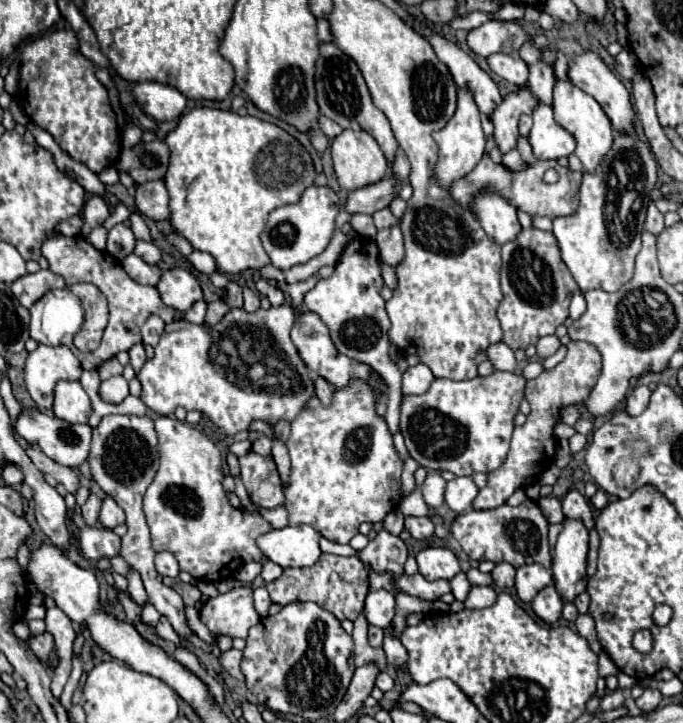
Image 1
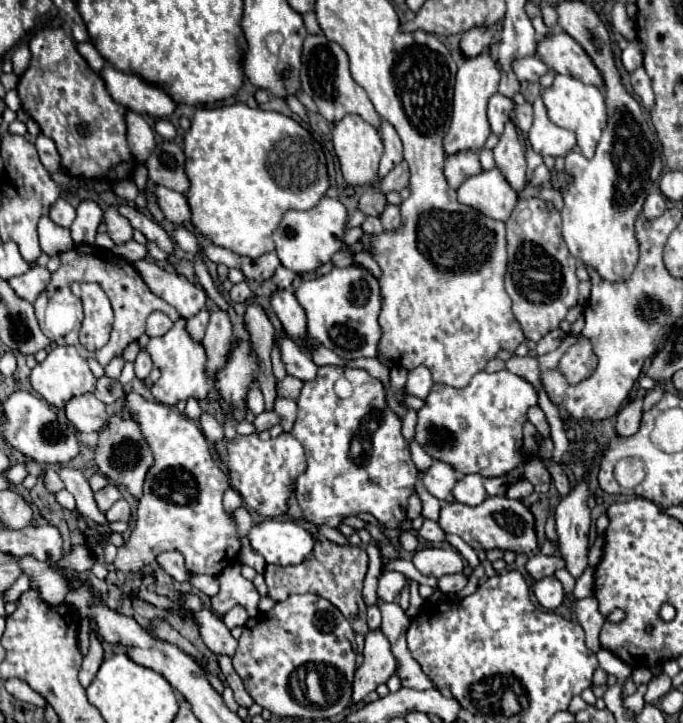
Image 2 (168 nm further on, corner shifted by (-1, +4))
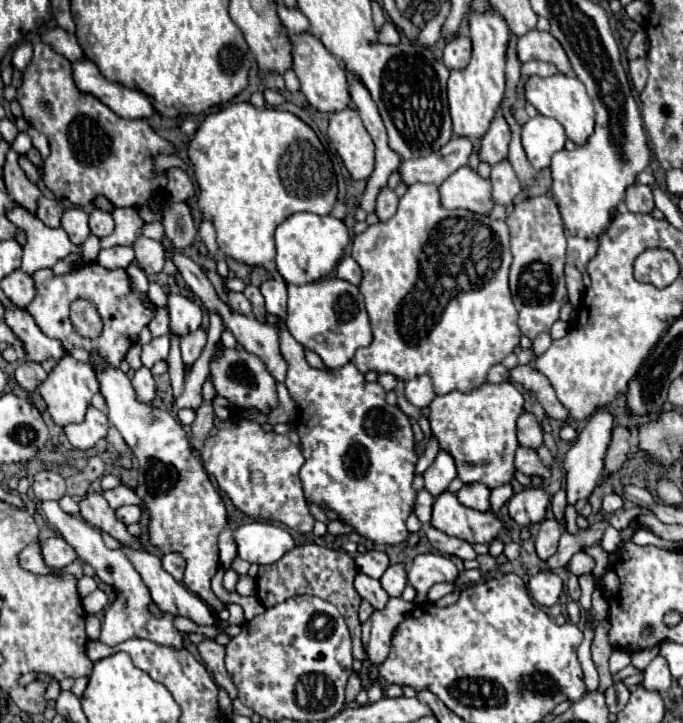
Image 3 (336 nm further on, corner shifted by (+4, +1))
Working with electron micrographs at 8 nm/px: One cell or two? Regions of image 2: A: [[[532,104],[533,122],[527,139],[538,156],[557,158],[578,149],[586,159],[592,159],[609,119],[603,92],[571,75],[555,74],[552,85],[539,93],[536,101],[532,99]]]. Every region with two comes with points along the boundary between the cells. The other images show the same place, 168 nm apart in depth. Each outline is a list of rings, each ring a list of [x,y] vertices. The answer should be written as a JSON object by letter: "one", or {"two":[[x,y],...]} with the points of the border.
{"A":{"two":[[539,95],[543,101],[547,116],[553,122],[567,128],[575,135],[577,148]]}}

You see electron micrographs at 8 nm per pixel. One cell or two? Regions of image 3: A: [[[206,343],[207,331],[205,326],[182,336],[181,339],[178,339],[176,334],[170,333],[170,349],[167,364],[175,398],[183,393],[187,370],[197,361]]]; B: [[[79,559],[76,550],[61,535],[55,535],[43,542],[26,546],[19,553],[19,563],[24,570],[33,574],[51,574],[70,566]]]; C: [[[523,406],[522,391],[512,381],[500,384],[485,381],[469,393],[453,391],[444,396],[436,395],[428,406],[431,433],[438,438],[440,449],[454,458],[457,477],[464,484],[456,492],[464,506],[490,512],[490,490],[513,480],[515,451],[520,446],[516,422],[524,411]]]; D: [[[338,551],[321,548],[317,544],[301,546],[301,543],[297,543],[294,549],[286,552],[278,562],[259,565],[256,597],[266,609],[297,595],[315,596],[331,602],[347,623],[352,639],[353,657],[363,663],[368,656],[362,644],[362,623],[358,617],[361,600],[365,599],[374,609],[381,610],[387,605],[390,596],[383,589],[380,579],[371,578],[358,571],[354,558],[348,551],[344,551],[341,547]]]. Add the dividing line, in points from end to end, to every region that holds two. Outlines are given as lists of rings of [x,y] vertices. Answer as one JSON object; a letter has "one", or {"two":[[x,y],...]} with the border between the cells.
{"A":{"two":[[180,339],[181,359],[187,369]]},"B":{"two":[[40,542],[42,558],[54,570]]},"C":{"two":[[464,485],[478,481],[490,489]]},"D":{"two":[[357,570],[353,586],[361,599]]}}

